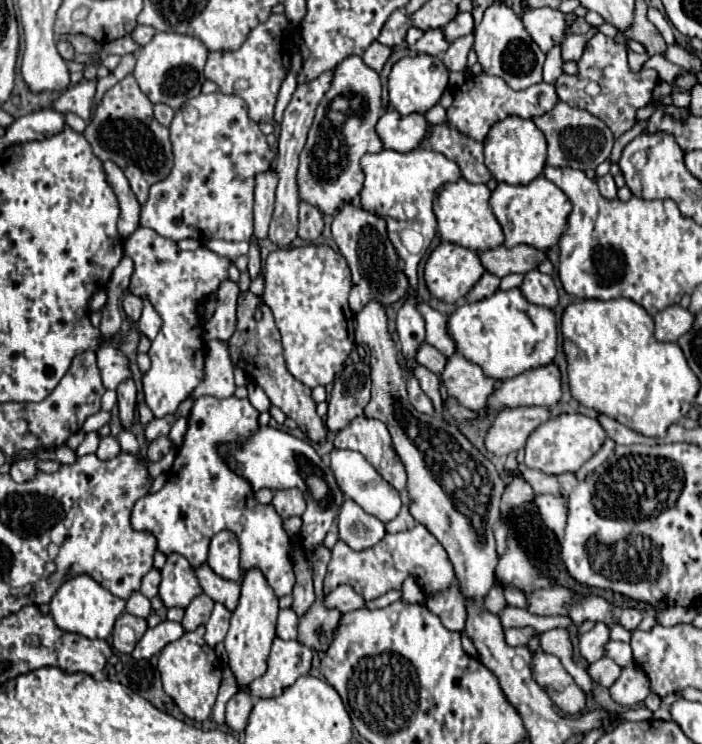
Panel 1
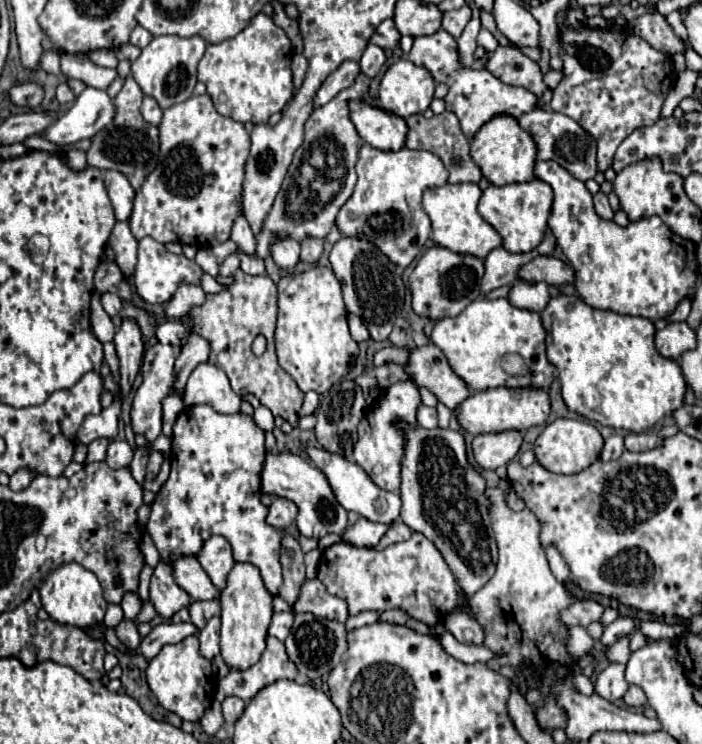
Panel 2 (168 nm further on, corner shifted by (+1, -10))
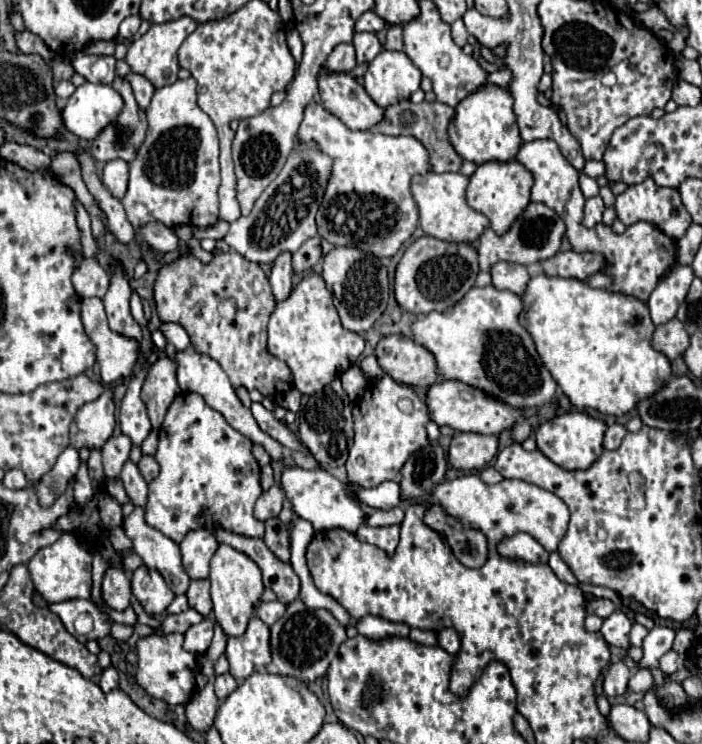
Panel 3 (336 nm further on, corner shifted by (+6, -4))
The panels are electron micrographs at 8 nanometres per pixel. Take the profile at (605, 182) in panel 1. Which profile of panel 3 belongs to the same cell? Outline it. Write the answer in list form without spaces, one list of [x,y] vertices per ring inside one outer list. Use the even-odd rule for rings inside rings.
[[[600,196],[588,198],[586,200],[586,208],[584,208],[584,226],[594,226],[598,222],[602,222],[602,212],[604,212],[604,202]]]

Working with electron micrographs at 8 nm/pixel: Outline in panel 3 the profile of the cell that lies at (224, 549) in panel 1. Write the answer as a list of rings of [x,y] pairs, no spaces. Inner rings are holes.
[[[206,528],[188,532],[186,538],[180,542],[182,564],[192,580],[208,578],[210,560],[216,552],[216,546],[220,546],[220,542],[216,542],[216,538],[212,538],[212,532],[208,532]]]

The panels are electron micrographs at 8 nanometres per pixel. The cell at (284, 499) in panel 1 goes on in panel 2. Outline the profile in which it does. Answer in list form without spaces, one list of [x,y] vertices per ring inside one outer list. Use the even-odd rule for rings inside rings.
[[[277,496],[277,498],[273,498],[265,520],[267,520],[267,524],[271,524],[275,528],[287,530],[295,522],[295,516],[297,516],[297,506],[291,500]]]

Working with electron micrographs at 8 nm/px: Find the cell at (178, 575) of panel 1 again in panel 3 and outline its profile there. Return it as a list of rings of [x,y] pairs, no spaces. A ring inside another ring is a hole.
[[[140,566],[132,574],[132,594],[140,600],[142,608],[152,616],[162,616],[174,600],[174,592],[166,584],[162,574],[146,566]]]

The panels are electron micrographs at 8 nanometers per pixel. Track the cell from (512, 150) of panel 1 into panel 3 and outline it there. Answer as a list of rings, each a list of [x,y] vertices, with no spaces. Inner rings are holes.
[[[484,86],[478,92],[466,96],[456,106],[454,116],[456,140],[452,140],[456,152],[474,164],[484,162],[510,162],[516,158],[516,150],[522,146],[522,138],[516,126],[516,116],[512,110],[512,96],[500,86]]]

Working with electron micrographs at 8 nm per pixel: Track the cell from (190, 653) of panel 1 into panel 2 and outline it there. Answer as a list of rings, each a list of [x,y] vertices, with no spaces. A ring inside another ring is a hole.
[[[189,636],[187,640],[181,642],[181,658],[183,658],[185,666],[181,666],[181,660],[179,660],[179,644],[163,646],[161,652],[147,666],[145,676],[147,676],[147,682],[151,680],[151,692],[157,696],[159,704],[165,710],[175,712],[183,720],[197,722],[201,718],[201,714],[205,712],[205,708],[213,700],[213,690],[211,690],[213,666],[207,658],[203,658],[199,654],[197,640],[193,636]]]

